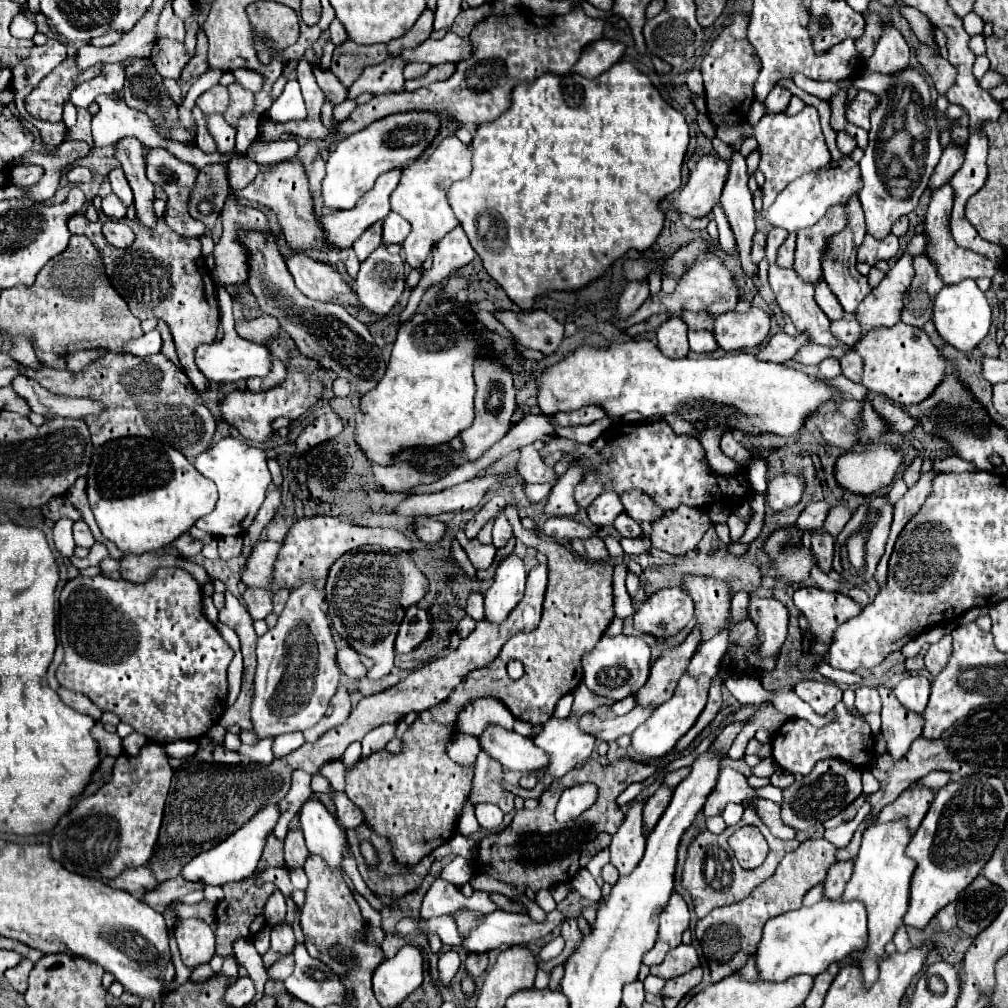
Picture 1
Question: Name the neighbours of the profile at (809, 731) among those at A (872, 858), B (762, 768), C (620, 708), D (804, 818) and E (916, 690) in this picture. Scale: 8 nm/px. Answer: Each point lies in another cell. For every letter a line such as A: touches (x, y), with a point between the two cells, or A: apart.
A: apart
B: touches (775, 761)
C: apart
D: touches (834, 758)
E: apart

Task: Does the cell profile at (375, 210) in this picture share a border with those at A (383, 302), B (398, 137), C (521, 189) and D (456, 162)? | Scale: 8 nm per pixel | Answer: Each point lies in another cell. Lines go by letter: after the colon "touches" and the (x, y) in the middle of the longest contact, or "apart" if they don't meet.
A: apart
B: touches (366, 191)
C: apart
D: touches (394, 189)

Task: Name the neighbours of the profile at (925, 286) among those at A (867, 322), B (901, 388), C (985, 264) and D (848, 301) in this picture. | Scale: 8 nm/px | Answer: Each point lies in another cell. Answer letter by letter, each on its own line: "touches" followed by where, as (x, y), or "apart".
A: touches (907, 288)
B: touches (910, 325)
C: touches (936, 267)
D: apart

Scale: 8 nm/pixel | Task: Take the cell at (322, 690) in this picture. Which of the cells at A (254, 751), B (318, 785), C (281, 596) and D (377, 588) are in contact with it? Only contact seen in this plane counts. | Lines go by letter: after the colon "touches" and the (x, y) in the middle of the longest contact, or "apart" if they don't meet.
A: touches (264, 739)
B: apart
C: touches (285, 603)
D: touches (330, 621)

